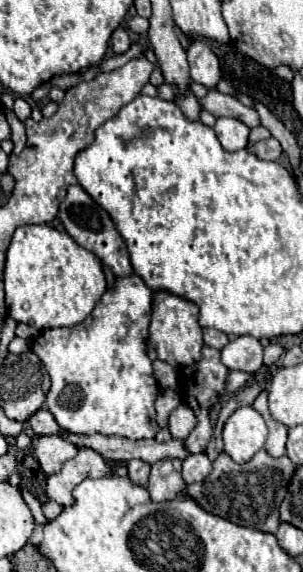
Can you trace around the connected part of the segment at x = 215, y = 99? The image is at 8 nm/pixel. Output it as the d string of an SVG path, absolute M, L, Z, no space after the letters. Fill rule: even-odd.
M211 89L207 93L207 97L201 99L199 103L207 111L211 111L215 117L235 117L235 119L243 121L247 127L259 127L261 125L259 115L253 107L247 107L239 99L235 99L231 95L223 95L217 89Z

